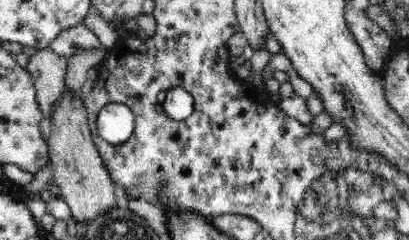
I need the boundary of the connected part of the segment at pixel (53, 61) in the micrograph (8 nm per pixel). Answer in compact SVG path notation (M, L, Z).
M50 49L36 50L36 53L28 58L27 70L34 81L36 99L43 115L40 134L47 141L52 131L52 109L67 89L65 77L69 58Z

